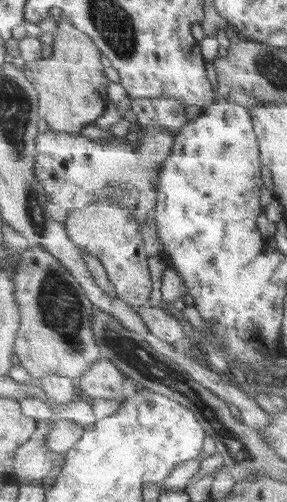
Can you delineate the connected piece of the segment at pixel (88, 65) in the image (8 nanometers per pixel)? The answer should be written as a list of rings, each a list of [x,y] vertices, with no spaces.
[[[60,20],[54,35],[53,54],[48,59],[26,61],[24,73],[38,90],[40,119],[44,119],[50,129],[78,134],[102,118],[108,110],[110,78],[102,62],[102,50],[88,34],[84,34],[72,22]]]

